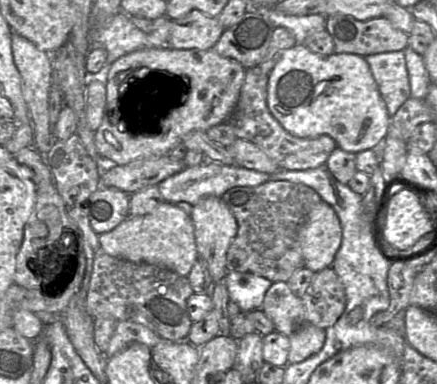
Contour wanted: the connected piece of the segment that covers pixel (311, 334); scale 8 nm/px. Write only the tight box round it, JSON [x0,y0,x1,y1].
[288,323,326,363]

